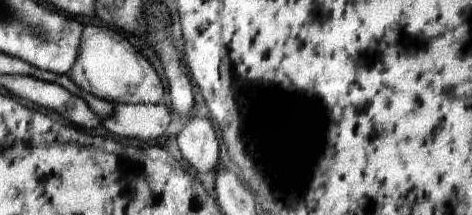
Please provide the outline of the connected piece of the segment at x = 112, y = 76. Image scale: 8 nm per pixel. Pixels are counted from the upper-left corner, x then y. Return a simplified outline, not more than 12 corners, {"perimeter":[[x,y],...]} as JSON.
{"perimeter":[[99,25],[83,28],[69,73],[80,88],[133,103],[151,75],[151,103],[163,84],[125,37]]}

